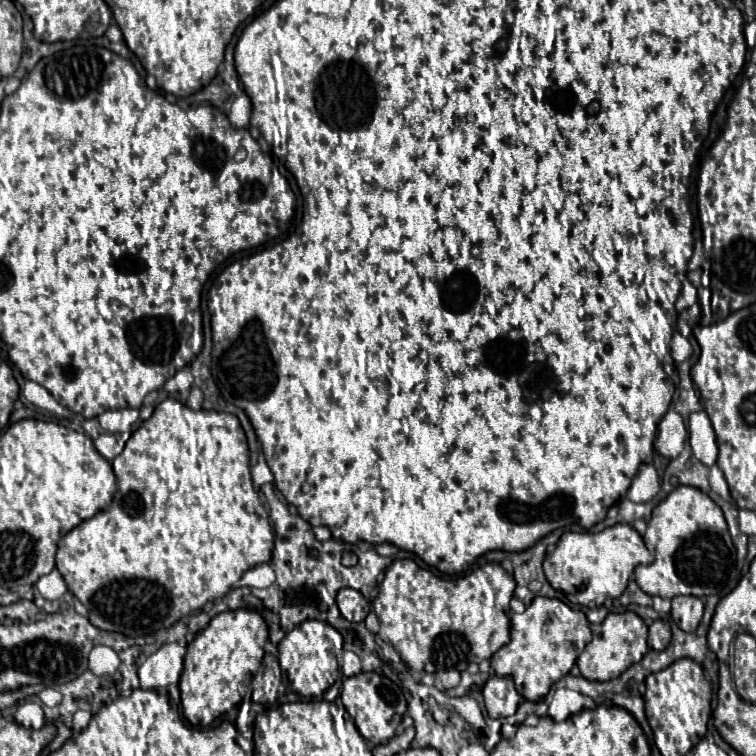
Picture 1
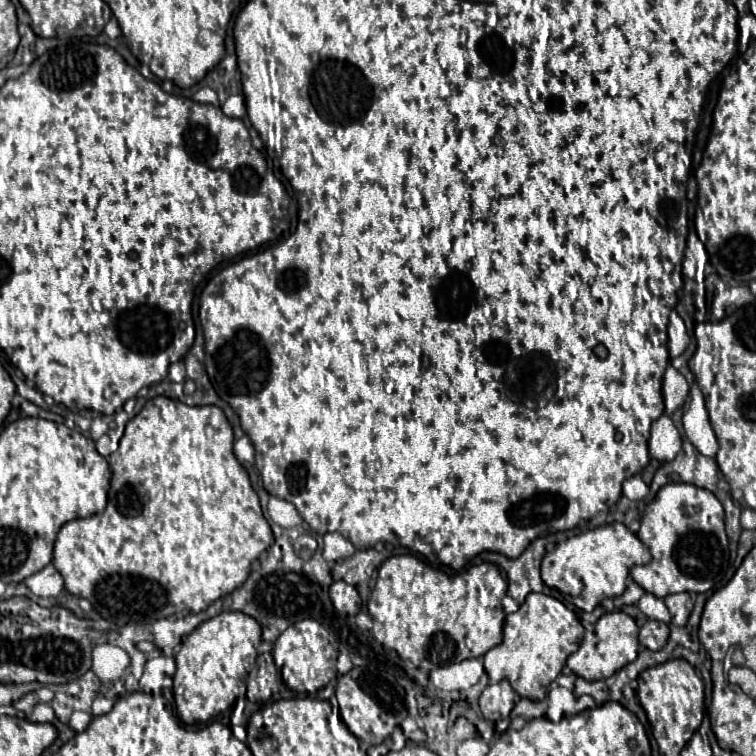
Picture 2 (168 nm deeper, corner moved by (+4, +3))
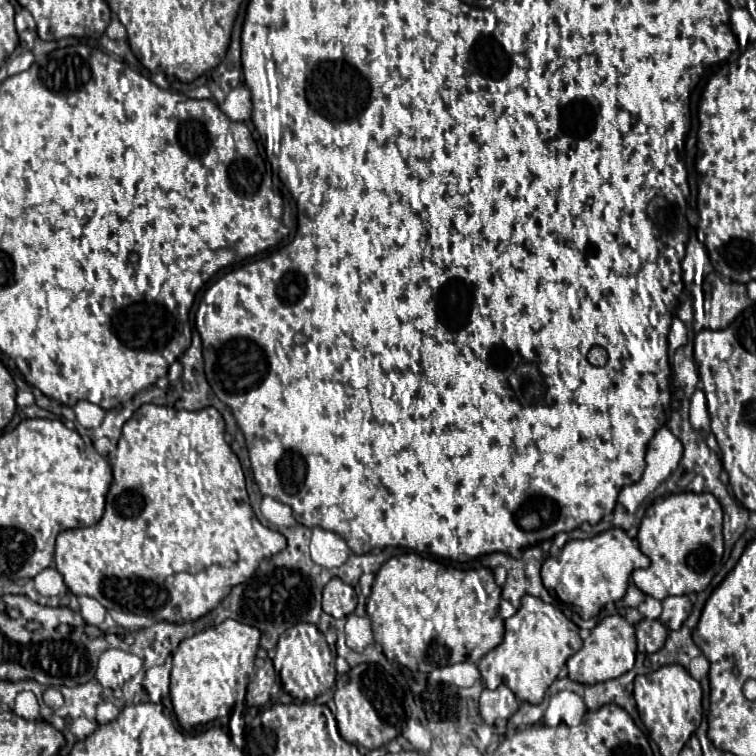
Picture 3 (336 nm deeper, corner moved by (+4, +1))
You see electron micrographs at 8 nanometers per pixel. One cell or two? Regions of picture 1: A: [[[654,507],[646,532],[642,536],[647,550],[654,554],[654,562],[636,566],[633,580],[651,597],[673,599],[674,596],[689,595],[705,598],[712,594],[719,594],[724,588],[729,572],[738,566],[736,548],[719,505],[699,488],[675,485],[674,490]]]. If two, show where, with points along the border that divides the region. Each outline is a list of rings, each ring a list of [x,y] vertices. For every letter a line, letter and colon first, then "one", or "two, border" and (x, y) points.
A: one

